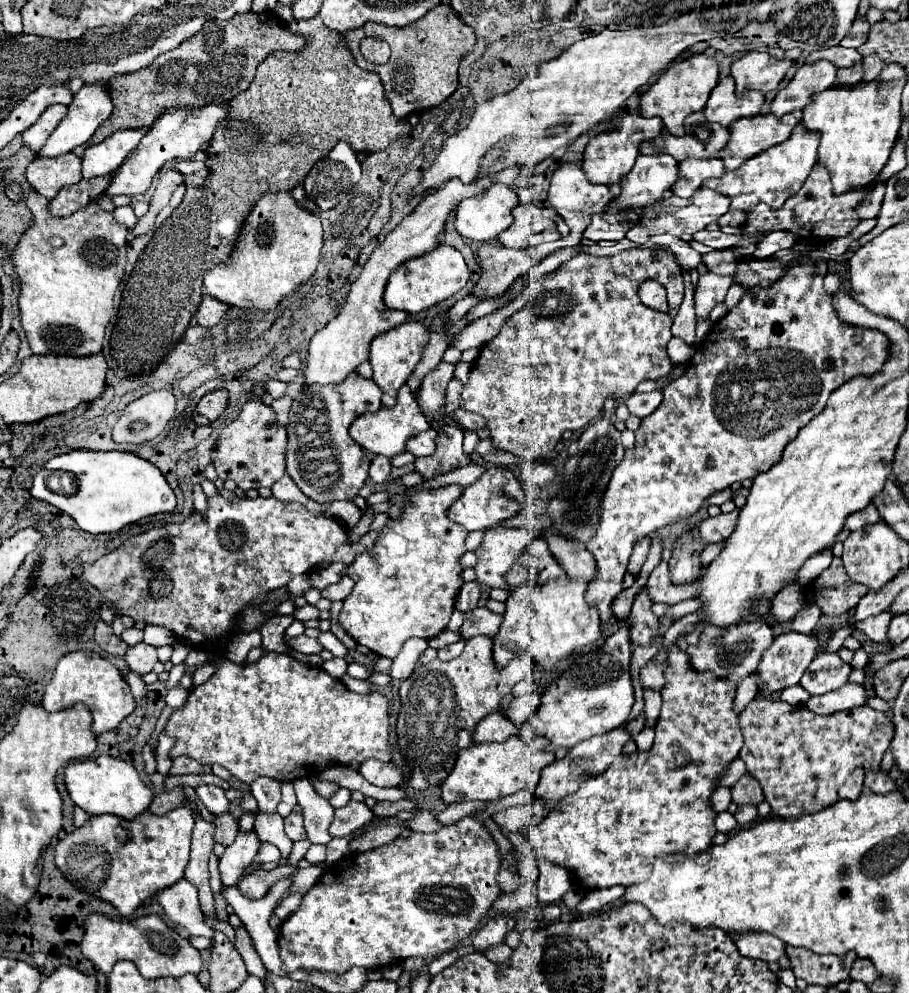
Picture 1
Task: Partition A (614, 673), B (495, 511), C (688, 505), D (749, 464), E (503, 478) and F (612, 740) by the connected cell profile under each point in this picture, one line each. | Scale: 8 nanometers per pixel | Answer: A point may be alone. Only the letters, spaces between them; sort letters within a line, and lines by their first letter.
A
B E
C D
F

